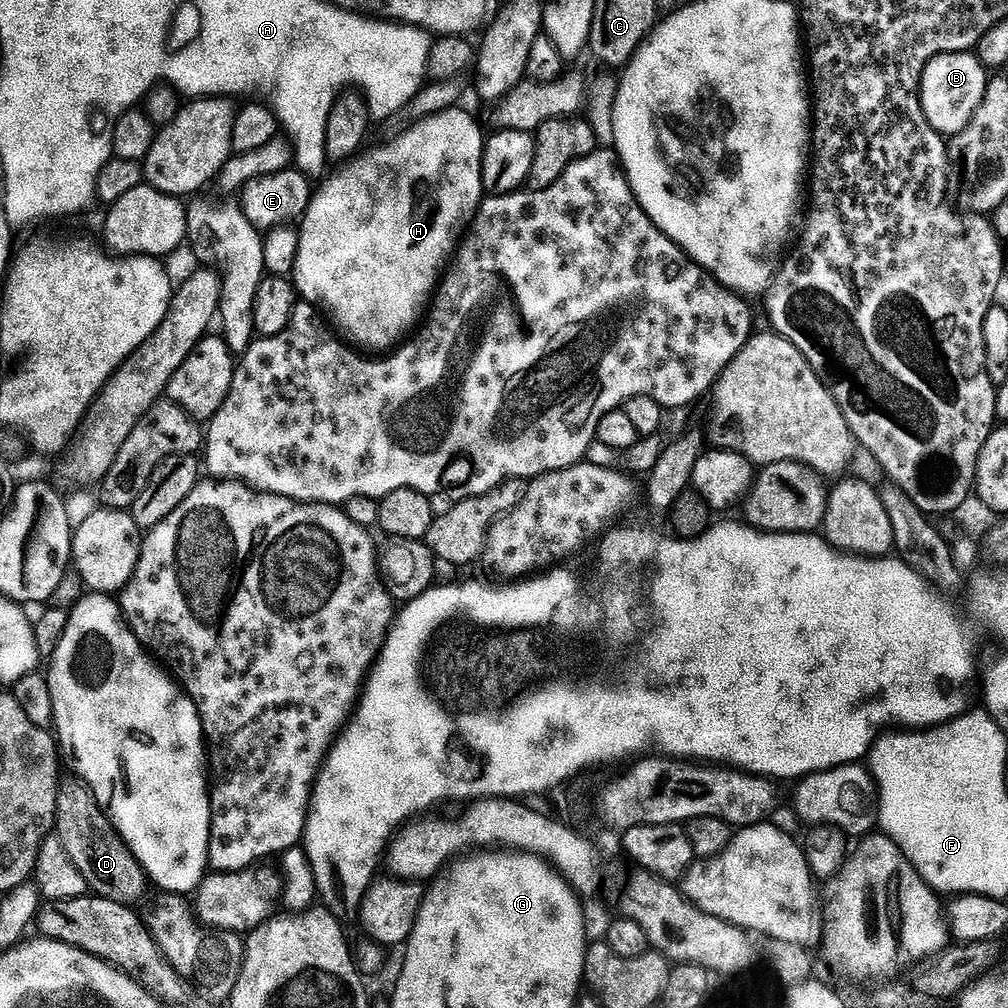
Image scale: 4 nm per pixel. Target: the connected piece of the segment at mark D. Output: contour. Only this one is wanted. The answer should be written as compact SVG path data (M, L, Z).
M64 778L60 781L54 829L61 836L69 862L78 868L87 887L95 895L119 904L135 905L135 900L150 888L148 873L117 832L107 811L97 804L88 785L83 779L75 779Z

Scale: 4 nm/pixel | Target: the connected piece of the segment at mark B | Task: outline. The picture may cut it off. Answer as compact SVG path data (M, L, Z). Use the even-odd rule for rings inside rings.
M969 52L942 53L925 66L920 82L920 100L930 126L945 138L970 126L988 89L990 72L979 55Z

